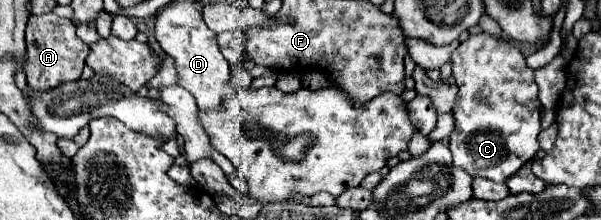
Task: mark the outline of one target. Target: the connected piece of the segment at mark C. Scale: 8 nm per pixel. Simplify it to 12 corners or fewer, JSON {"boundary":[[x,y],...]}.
{"boundary":[[488,33],[452,53],[454,163],[504,183],[540,149],[534,71]]}

